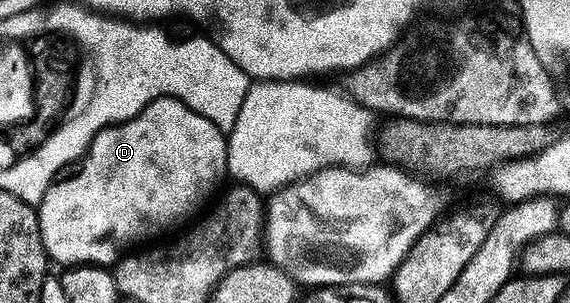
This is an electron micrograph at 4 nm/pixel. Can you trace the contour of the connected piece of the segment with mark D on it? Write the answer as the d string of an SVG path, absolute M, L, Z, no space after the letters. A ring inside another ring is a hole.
M160 99L155 101L136 119L126 123L118 123L116 127L109 127L105 131L100 131L93 139L93 144L85 152L85 158L80 160L76 164L75 170L69 174L58 178L56 183L51 184L39 205L41 236L43 237L45 251L54 264L62 263L62 268L65 269L71 267L103 267L109 269L130 250L128 247L132 243L141 243L144 239L159 234L160 231L169 231L172 227L179 226L184 219L191 218L212 197L213 190L217 187L217 179L226 178L229 175L229 140L226 132L220 131L207 117L193 112L191 108L183 105L179 100Z

